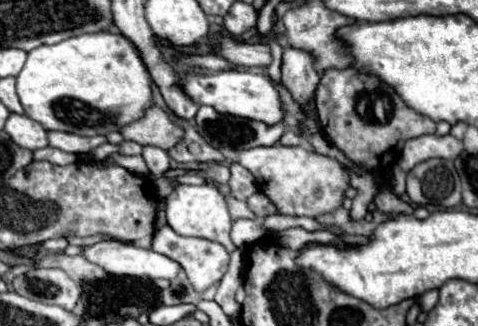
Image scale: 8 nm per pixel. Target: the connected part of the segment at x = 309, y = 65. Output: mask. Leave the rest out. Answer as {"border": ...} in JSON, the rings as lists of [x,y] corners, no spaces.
{"border":[[[295,47],[283,49],[281,73],[283,73],[283,85],[295,97],[295,101],[301,107],[305,107],[305,101],[309,99],[311,107],[315,107],[313,93],[319,83],[319,75],[315,71],[313,55],[309,51],[295,49]]]}

